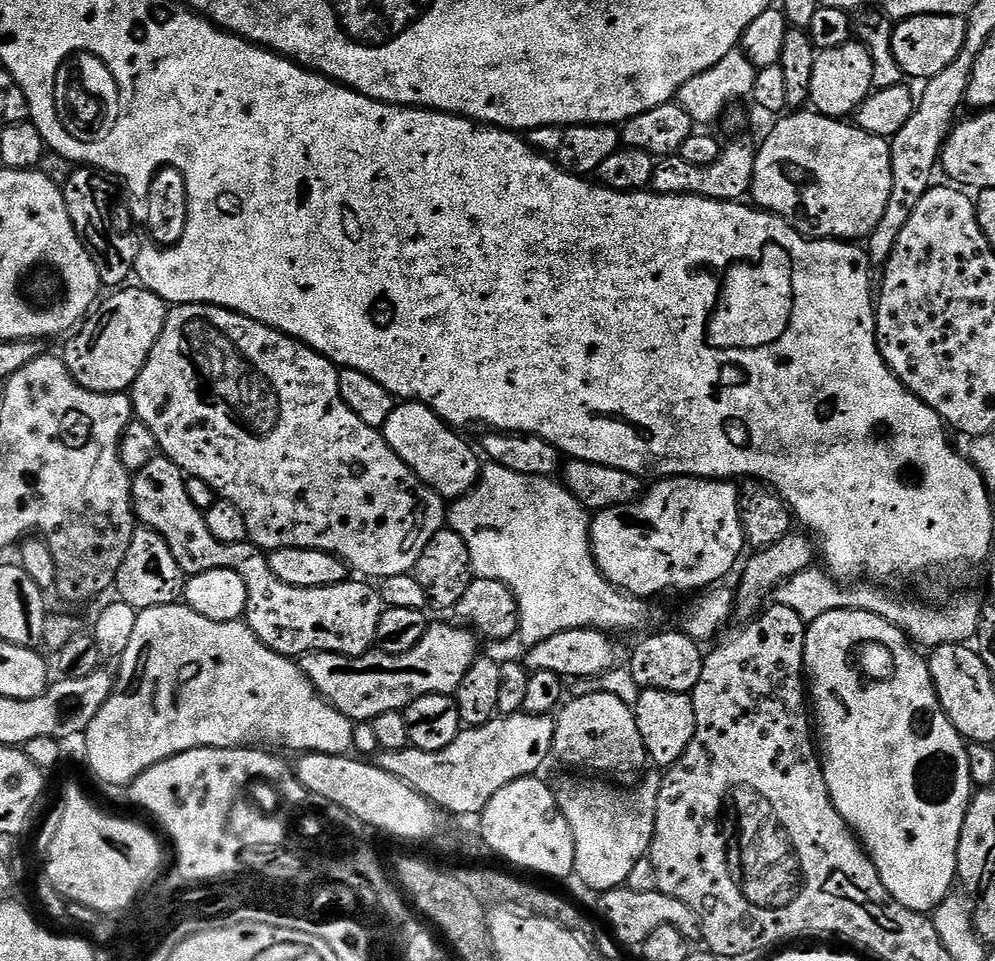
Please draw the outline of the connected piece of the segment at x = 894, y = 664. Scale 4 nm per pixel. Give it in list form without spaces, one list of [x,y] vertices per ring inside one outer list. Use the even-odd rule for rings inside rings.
[[[857,608],[830,610],[830,614],[822,614],[822,618],[811,621],[804,634],[806,684],[810,689],[810,704],[814,709],[814,728],[818,733],[818,755],[824,765],[824,777],[826,786],[830,790],[830,798],[838,814],[842,814],[842,818],[852,829],[853,836],[860,841],[864,851],[871,858],[873,866],[882,878],[882,886],[886,886],[886,890],[890,890],[892,897],[902,906],[915,912],[931,914],[950,895],[957,883],[958,842],[968,813],[968,805],[972,803],[974,785],[968,761],[968,744],[964,737],[958,734],[958,730],[954,730],[950,718],[942,710],[938,702],[938,694],[934,690],[934,682],[930,678],[928,661],[919,654],[921,655],[910,643],[908,637],[903,632],[899,632],[891,622],[884,620],[878,614],[870,614]]]

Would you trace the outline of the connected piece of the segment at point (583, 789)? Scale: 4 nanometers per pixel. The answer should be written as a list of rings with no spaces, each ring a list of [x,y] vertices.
[[[645,775],[637,788],[611,788],[611,783],[583,784],[580,780],[564,780],[555,785],[556,804],[562,810],[574,838],[575,879],[580,879],[593,894],[609,892],[627,885],[634,862],[645,859],[652,847],[652,835],[656,825],[656,803],[660,793],[661,777]]]

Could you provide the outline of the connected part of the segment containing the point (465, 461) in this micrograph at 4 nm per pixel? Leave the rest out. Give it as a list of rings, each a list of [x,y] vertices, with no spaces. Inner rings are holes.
[[[397,403],[390,418],[386,418],[382,431],[394,454],[414,470],[421,484],[433,488],[445,501],[460,499],[480,478],[482,460],[478,452],[476,457],[475,450],[460,437],[463,435],[445,424],[425,404]]]

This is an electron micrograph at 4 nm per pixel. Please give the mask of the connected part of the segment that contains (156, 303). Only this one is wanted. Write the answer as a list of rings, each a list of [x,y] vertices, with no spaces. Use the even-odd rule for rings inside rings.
[[[124,286],[113,291],[109,295],[112,297],[108,301],[105,299],[79,325],[78,331],[71,337],[73,340],[62,351],[68,373],[74,378],[74,382],[78,382],[78,386],[86,390],[98,394],[127,393],[138,378],[142,366],[146,366],[150,350],[154,350],[154,342],[158,342],[166,326],[169,305],[149,288],[132,287]]]

